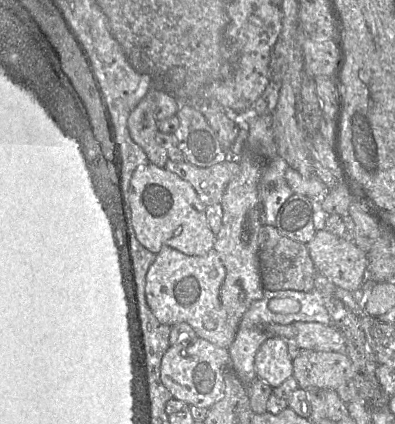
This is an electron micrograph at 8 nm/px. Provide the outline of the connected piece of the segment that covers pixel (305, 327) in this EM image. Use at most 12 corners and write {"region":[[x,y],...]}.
{"region":[[271,323],[269,336],[295,339],[302,350],[346,353],[332,324]]}

